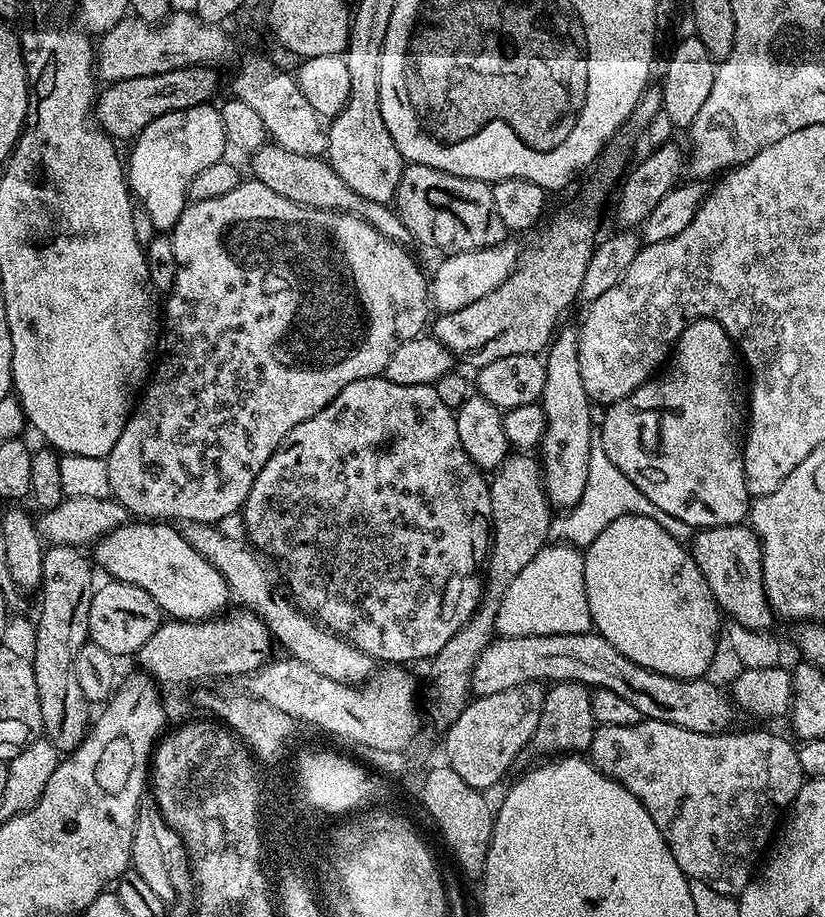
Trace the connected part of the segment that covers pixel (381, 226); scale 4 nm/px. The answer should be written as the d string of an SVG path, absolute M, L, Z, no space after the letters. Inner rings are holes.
M269 142L258 151L251 153L250 160L252 160L251 175L266 186L270 186L274 194L282 194L282 198L290 198L290 202L298 202L307 208L349 212L352 216L361 216L367 224L374 226L374 230L378 230L380 234L386 234L386 238L397 240L402 245L409 243L408 228L400 221L400 215L395 207L382 202L370 202L354 194L354 190L350 190L350 186L346 186L346 182L338 178L338 174L327 159L294 154L294 150L286 150L274 142Z

